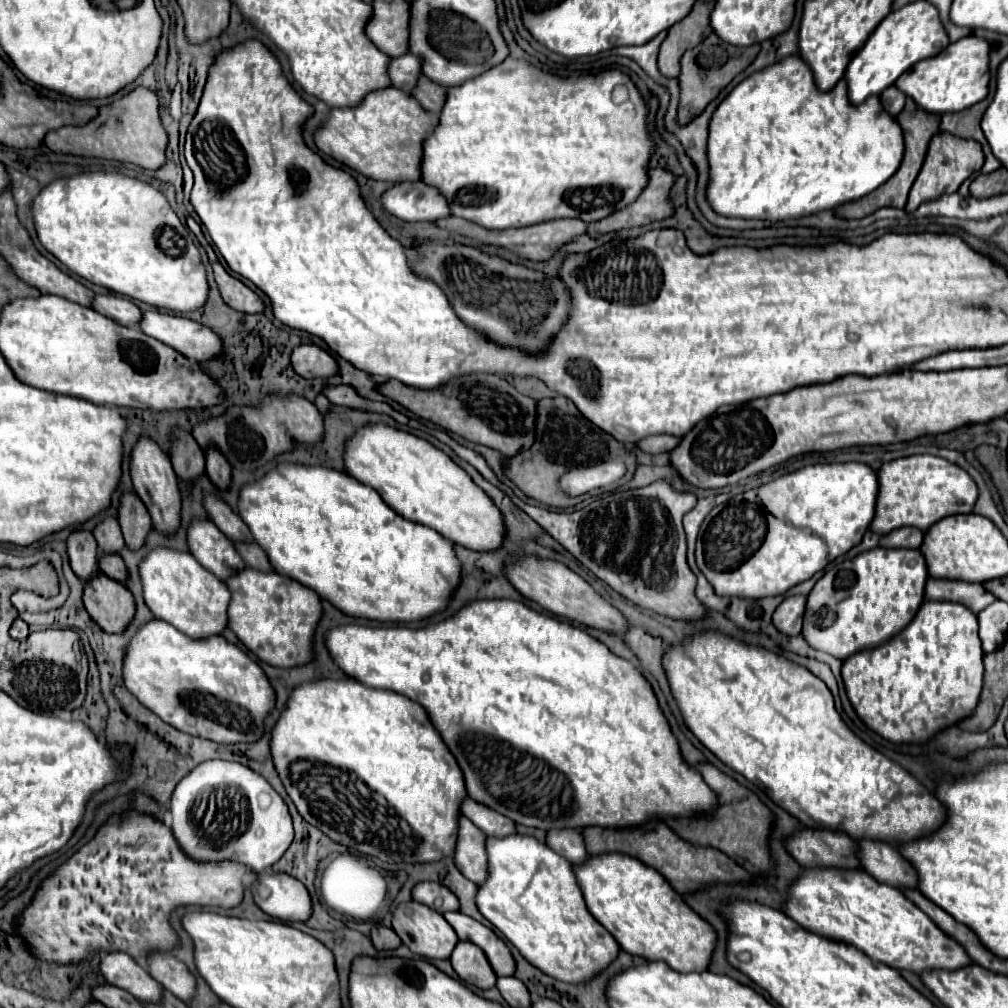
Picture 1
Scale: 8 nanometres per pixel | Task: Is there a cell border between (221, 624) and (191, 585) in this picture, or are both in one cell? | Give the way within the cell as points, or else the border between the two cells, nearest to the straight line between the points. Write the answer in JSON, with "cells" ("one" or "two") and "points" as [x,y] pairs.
{"cells":"one","points":[[209,621]]}

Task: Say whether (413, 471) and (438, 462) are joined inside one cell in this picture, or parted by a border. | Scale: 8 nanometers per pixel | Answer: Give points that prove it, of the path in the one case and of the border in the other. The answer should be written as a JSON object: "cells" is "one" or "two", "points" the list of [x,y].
{"cells":"one","points":[[420,465]]}

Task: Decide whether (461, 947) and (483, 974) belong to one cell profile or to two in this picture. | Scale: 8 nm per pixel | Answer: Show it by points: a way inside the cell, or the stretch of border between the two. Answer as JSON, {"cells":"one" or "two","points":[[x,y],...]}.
{"cells":"one","points":[[471,958],[482,973]]}

